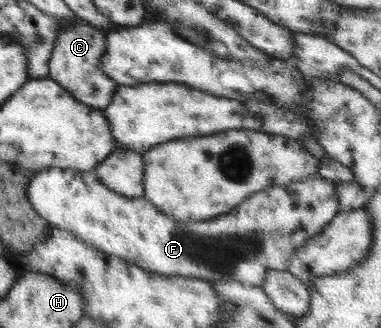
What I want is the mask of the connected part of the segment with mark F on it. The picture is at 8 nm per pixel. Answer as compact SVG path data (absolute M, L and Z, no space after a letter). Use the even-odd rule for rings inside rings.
M46 168L36 172L27 187L27 198L33 209L52 226L75 234L81 241L105 254L115 255L131 266L141 267L149 273L198 277L209 281L234 279L241 283L261 286L268 270L287 269L291 254L305 245L314 235L340 212L336 183L323 176L276 186L258 191L245 198L228 214L208 220L175 221L163 214L145 196L131 198L106 187L94 170L83 172L73 169Z

